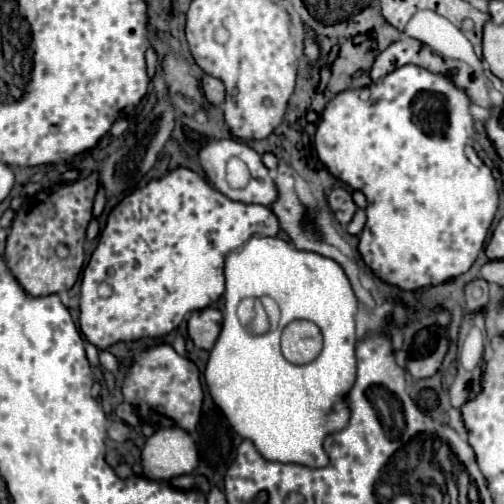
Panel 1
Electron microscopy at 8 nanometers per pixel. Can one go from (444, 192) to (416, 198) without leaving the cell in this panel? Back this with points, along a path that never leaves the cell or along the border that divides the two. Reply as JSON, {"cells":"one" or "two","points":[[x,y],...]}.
{"cells":"one","points":[[430,194]]}

